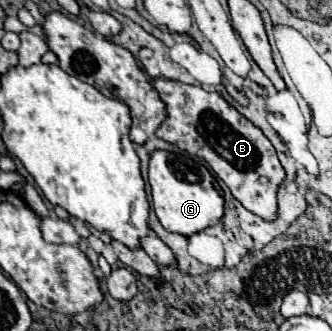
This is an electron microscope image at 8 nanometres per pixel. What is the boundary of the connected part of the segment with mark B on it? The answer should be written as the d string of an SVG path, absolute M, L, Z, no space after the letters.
M162 78L154 80L154 88L160 92L168 110L156 136L176 144L188 154L204 158L246 210L264 220L276 220L278 190L286 178L286 170L264 132L230 106L220 92L208 92L200 86Z

